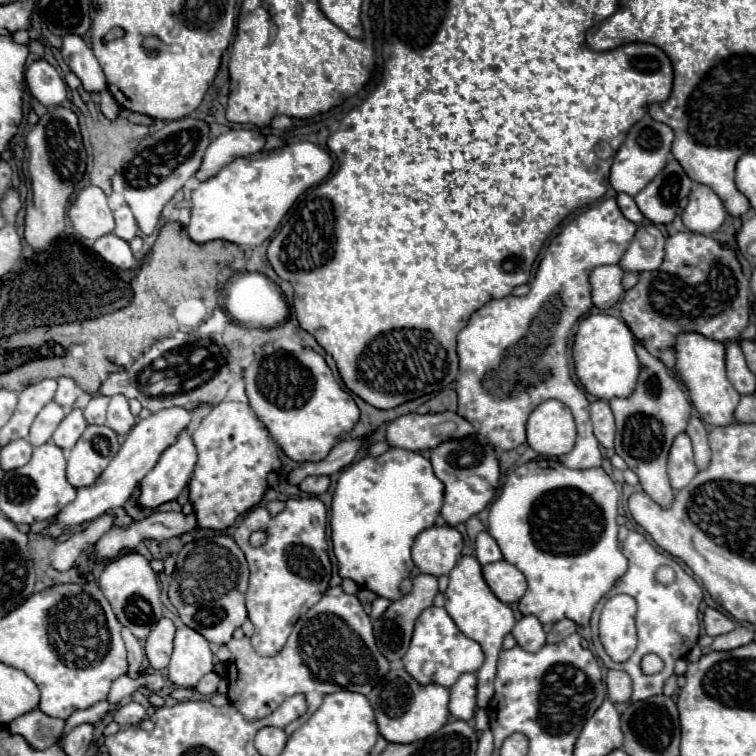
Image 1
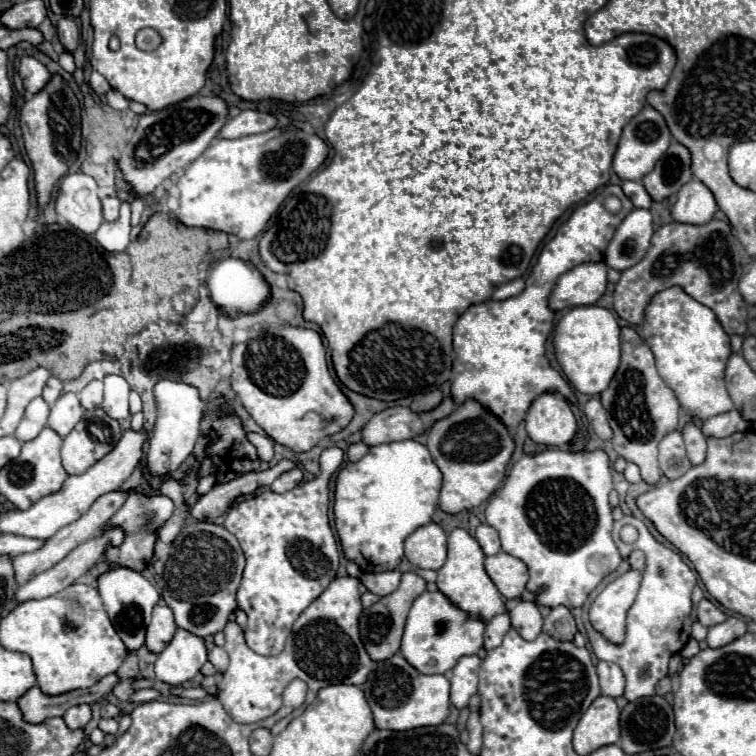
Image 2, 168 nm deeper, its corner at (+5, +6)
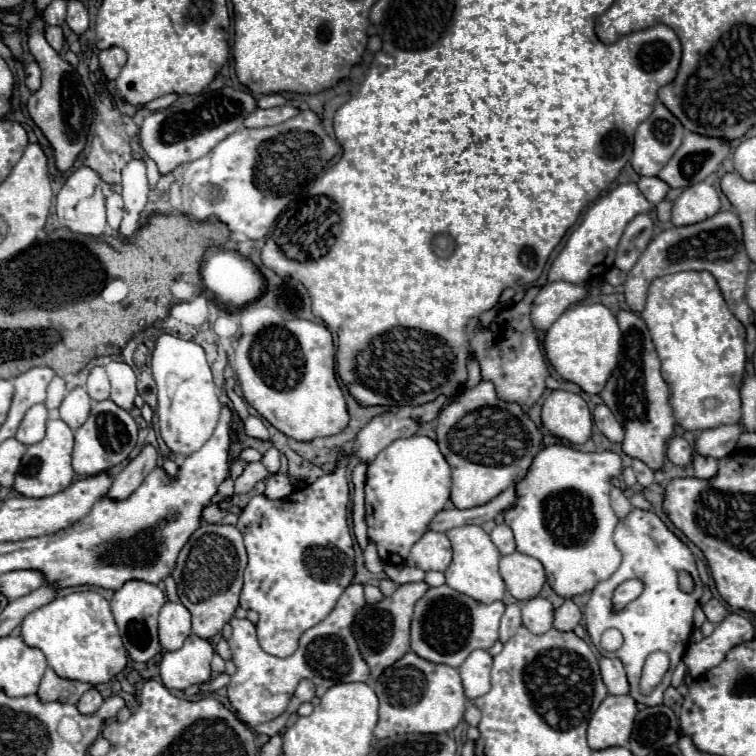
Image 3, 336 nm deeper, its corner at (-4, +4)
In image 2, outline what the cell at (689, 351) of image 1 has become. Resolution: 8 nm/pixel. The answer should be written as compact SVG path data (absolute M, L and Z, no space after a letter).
M663 289L655 293L645 307L645 319L641 323L641 335L655 355L655 365L661 379L673 389L681 409L695 421L727 413L733 409L733 401L725 389L725 365L731 355L729 335L717 321L715 313L693 301L683 289Z

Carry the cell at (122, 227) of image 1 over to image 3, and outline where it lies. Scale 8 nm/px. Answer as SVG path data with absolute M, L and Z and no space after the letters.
M110 193L106 197L106 213L108 213L108 225L112 229L118 229L120 227L120 221L122 221L122 215L124 215L122 195L120 193Z

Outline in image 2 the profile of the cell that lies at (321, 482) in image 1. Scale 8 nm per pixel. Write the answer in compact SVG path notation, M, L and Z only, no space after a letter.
M295 467L295 469L291 469L291 471L281 473L281 475L279 475L271 485L269 485L269 489L275 491L275 493L285 493L285 491L297 487L301 479L303 479L303 473L301 473L299 467Z

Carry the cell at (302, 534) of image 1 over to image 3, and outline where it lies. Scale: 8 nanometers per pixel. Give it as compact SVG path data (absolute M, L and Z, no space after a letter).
M340 471L318 477L314 483L302 487L292 497L268 499L266 495L256 495L248 501L238 517L238 531L244 535L244 545L248 551L248 567L244 575L244 587L240 593L240 607L252 609L260 615L256 625L260 647L274 657L288 657L296 651L300 635L320 623L336 605L342 591L350 585L354 577L354 545L346 523L348 507L348 479Z

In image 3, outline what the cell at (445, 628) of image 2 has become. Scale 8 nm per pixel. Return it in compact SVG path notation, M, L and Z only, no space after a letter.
M448 585L432 587L416 603L410 647L418 657L426 661L460 667L474 649L490 649L498 641L498 623L504 609L506 607L502 601L484 605L468 595L450 589Z

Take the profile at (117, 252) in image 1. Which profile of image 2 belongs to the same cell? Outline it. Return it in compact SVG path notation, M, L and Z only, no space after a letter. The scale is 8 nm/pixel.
M123 201L121 211L119 211L119 219L113 223L103 223L97 229L95 239L101 243L103 249L115 253L115 251L127 249L129 233L131 233L131 209L129 209L129 201Z

